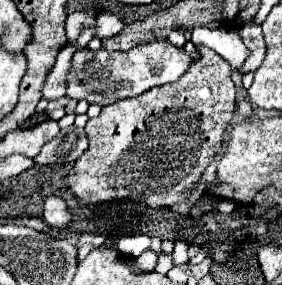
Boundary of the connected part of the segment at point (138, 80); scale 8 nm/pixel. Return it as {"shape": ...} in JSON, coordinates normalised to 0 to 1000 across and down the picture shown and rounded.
{"shape":[[[592,140],[500,154],[450,182],[379,182],[365,168],[330,182],[309,168],[273,168],[238,274],[238,337],[259,351],[309,351],[316,365],[379,372],[436,344],[493,337],[543,302],[621,288],[677,225],[684,211],[656,189],[656,175],[621,168]]]}

